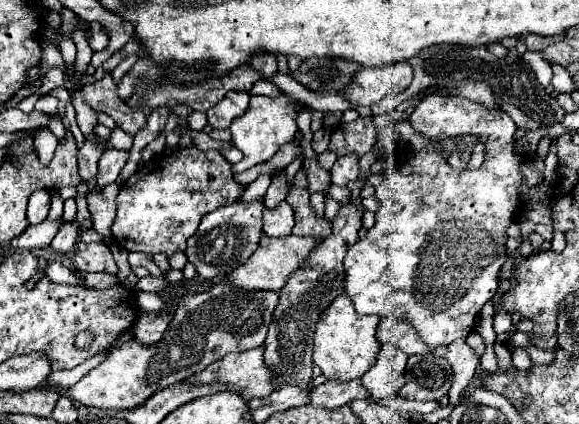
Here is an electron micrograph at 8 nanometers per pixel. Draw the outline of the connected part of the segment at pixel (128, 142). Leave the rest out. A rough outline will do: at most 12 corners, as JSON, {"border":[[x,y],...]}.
{"border":[[121,128],[111,130],[109,146],[129,152],[133,136]]}

